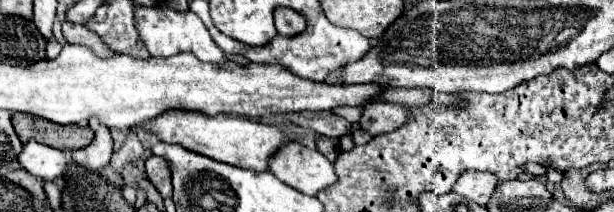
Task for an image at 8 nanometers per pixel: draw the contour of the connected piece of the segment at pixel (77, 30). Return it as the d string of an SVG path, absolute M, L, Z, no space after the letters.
M64 22L62 24L62 34L64 34L64 38L68 40L68 42L76 42L76 44L84 44L84 46L88 46L88 48L92 48L92 50L96 50L96 54L100 54L100 58L108 58L108 56L112 56L114 52L112 50L108 50L106 46L104 46L104 42L100 42L100 36L96 36L94 32L90 32L90 30L86 30L86 26L82 26L82 24L74 24L74 22Z

